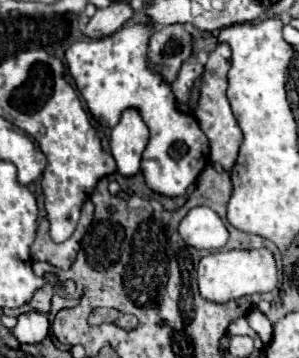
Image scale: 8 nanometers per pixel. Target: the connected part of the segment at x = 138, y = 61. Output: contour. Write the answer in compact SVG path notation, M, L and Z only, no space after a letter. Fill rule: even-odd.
M134 24L106 38L80 40L66 50L64 62L96 122L114 128L126 108L138 110L150 130L142 162L146 186L164 196L182 196L208 162L208 138L192 114L176 108L174 94L168 84L160 82L160 74L148 70L144 54L150 34L152 28Z

